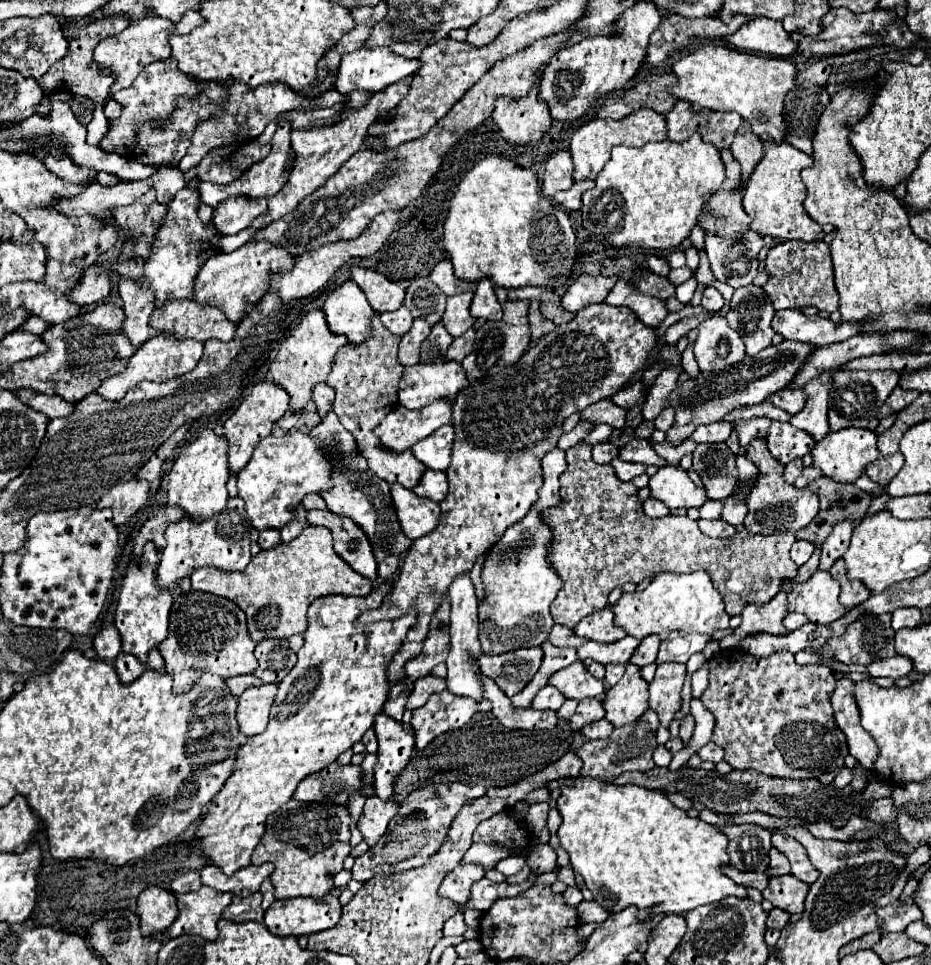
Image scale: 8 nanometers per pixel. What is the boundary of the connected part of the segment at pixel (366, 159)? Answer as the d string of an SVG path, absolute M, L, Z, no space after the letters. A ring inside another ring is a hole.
M564 33L552 35L548 39L538 39L524 51L518 51L498 63L440 119L424 137L416 141L408 141L404 145L394 147L388 153L374 153L370 149L356 151L348 163L344 163L320 189L308 195L296 211L286 215L286 219L278 219L270 223L270 227L258 231L252 243L258 241L272 241L278 247L284 247L290 255L302 255L304 251L318 249L326 243L340 241L340 239L354 239L358 237L382 211L400 211L408 203L418 197L418 191L428 185L436 169L440 167L442 157L468 129L480 125L488 119L494 111L496 97L500 95L526 95L536 79L536 69L546 67L550 57L556 53L560 43L566 39Z

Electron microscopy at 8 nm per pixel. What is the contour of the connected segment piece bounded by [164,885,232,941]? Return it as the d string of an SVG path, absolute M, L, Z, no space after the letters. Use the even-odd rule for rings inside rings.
M202 885L198 891L178 895L178 919L164 931L166 939L190 933L204 939L216 939L218 929L216 921L222 915L222 909L232 901L230 893L218 893L212 887Z

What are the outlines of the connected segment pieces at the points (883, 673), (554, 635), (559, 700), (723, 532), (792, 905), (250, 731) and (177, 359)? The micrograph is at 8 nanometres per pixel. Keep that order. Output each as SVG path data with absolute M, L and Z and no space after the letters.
M894 655L890 659L880 659L880 661L868 663L866 669L874 677L892 677L892 679L898 679L898 677L908 675L912 671L912 663L910 663L910 659L906 659L902 655Z
M554 625L552 631L550 631L550 637L548 637L550 643L554 643L556 647L574 647L578 649L582 643L586 643L588 639L586 637L578 637L572 629L568 627L562 627L562 625Z
M546 685L546 687L542 687L542 691L538 691L538 695L534 697L532 707L534 707L534 709L540 709L540 711L544 711L544 709L556 711L562 703L564 703L564 695L562 695L556 687Z
M700 519L698 525L700 525L700 531L708 537L732 537L736 533L736 527L732 527L730 523L722 521L722 519L718 519L718 521Z
M780 875L770 877L770 883L762 891L762 897L786 913L800 913L804 909L806 893L808 893L806 883L794 879L794 875Z
M268 683L260 687L248 687L238 697L236 719L240 725L240 733L244 733L246 737L252 737L266 729L276 691L278 691L278 685Z
M156 335L154 339L148 339L142 347L138 347L138 351L130 357L130 363L126 365L126 371L122 371L122 375L106 379L106 383L102 383L102 387L98 387L96 393L108 401L120 401L140 381L168 381L170 377L180 377L184 373L190 373L200 361L202 349L204 349L202 341L194 339L176 341L172 335Z

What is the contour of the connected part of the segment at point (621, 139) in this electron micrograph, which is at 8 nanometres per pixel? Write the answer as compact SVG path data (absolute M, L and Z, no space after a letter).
M638 109L630 113L624 119L612 121L612 119L592 119L584 123L570 141L570 153L574 159L574 179L596 179L596 175L602 171L606 161L610 159L610 149L614 145L626 145L626 147L642 147L650 141L664 141L666 139L666 119L650 109Z

